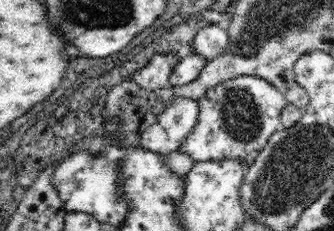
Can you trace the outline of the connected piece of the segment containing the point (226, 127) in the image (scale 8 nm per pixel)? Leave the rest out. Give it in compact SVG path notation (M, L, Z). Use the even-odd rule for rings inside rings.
M251 75L224 79L210 87L204 97L197 100L195 125L180 142L179 152L196 162L224 161L233 158L248 168L254 156L268 144L268 140L281 130L280 115L288 102L284 94L271 82Z

